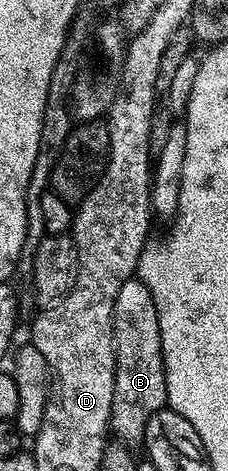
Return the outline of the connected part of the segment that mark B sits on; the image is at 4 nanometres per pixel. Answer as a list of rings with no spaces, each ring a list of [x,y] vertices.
[[[137,277],[125,281],[125,285],[121,285],[120,291],[117,292],[117,301],[113,309],[113,337],[115,338],[115,384],[113,385],[113,409],[111,410],[109,431],[114,438],[115,435],[119,438],[116,440],[122,441],[124,444],[142,444],[149,421],[158,411],[167,407],[167,390],[165,389],[165,369],[163,368],[163,350],[161,349],[161,325],[157,325],[157,305],[153,305],[153,293],[149,293],[149,289],[145,289],[145,285]]]

